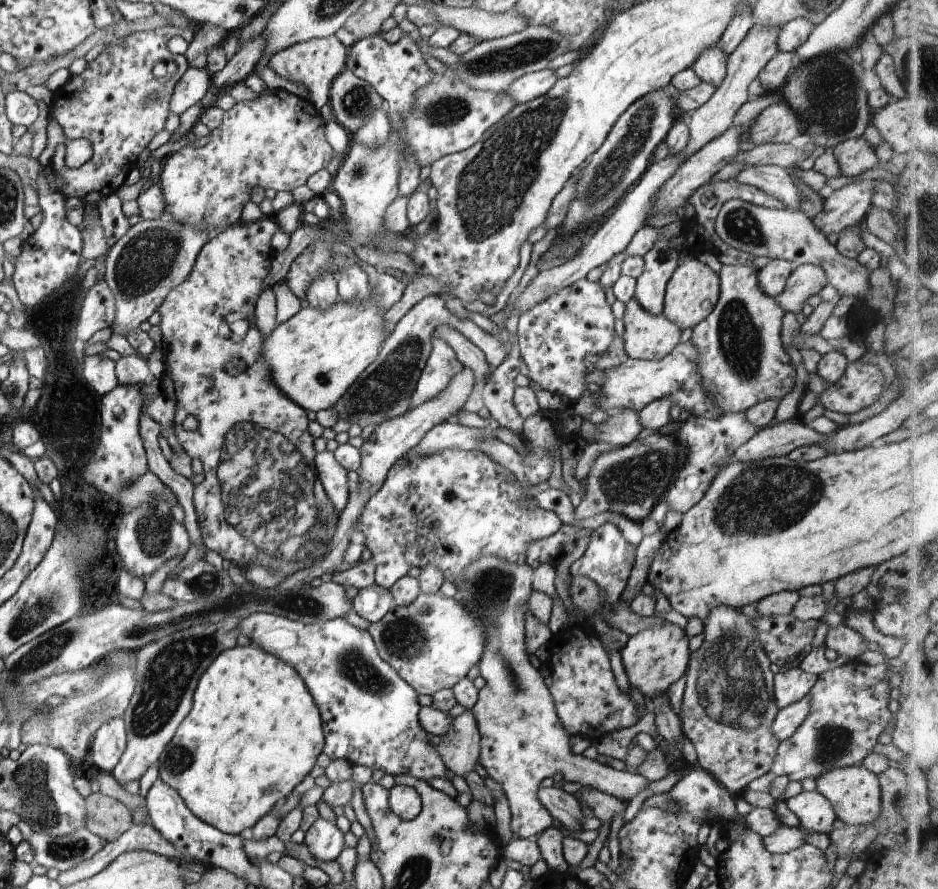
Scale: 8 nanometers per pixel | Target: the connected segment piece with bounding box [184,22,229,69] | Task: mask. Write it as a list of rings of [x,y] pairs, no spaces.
[[[205,22],[197,26],[195,35],[184,54],[189,66],[199,69],[206,68],[209,51],[218,44],[222,44],[228,36],[229,34],[224,27],[214,23]]]

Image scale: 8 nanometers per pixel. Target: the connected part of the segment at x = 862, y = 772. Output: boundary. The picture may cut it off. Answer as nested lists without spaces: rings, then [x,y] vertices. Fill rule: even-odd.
[[[863,765],[834,768],[816,778],[816,790],[830,802],[835,816],[846,826],[872,824],[882,812],[879,779]]]

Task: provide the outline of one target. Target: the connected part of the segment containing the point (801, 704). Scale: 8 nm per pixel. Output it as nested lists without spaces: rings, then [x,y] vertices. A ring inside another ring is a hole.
[[[804,696],[798,702],[779,710],[772,722],[772,736],[782,742],[791,738],[798,726],[804,722],[810,712],[810,696]]]

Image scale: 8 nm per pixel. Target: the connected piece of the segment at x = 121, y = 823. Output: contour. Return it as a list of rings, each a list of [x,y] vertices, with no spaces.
[[[94,789],[85,801],[86,828],[107,842],[116,840],[133,825],[131,810],[123,802],[102,791]]]

